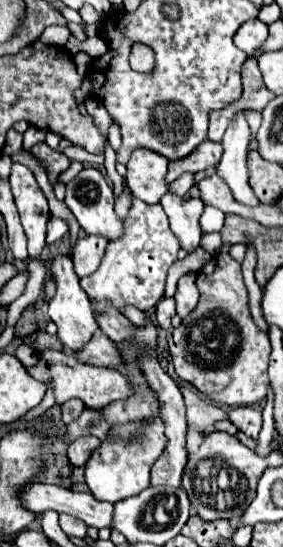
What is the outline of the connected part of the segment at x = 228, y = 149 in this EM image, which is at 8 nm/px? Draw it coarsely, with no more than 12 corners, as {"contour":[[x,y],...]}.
{"contour":[[239,110],[221,140],[217,174],[237,202],[257,206],[245,164],[251,128]]}

